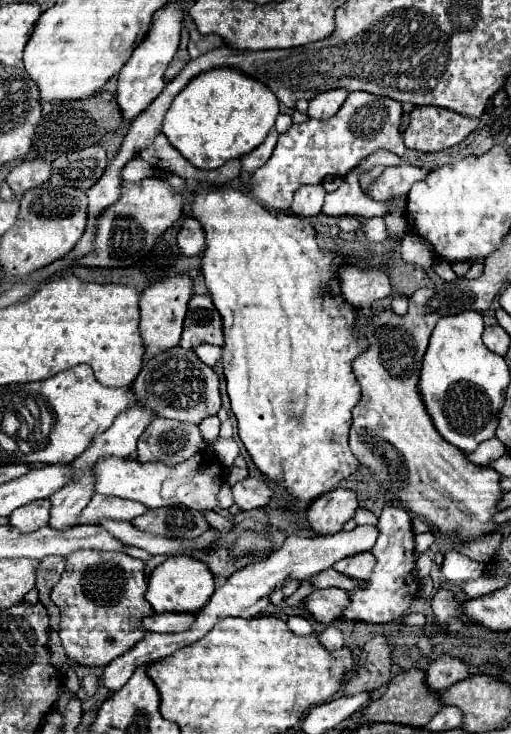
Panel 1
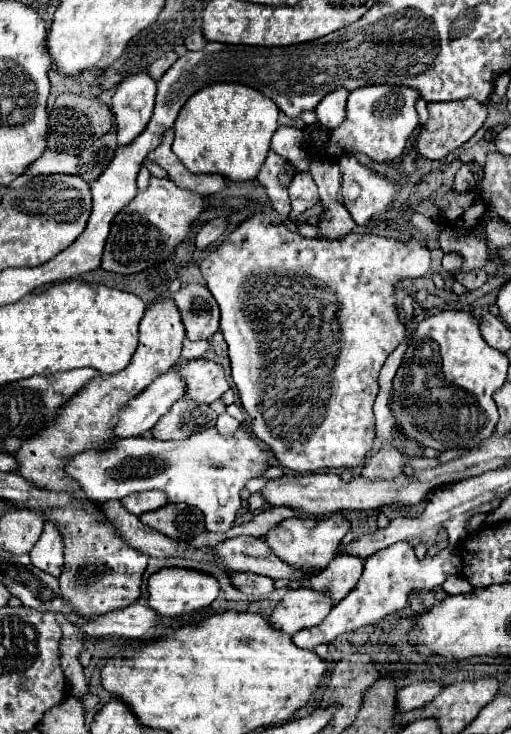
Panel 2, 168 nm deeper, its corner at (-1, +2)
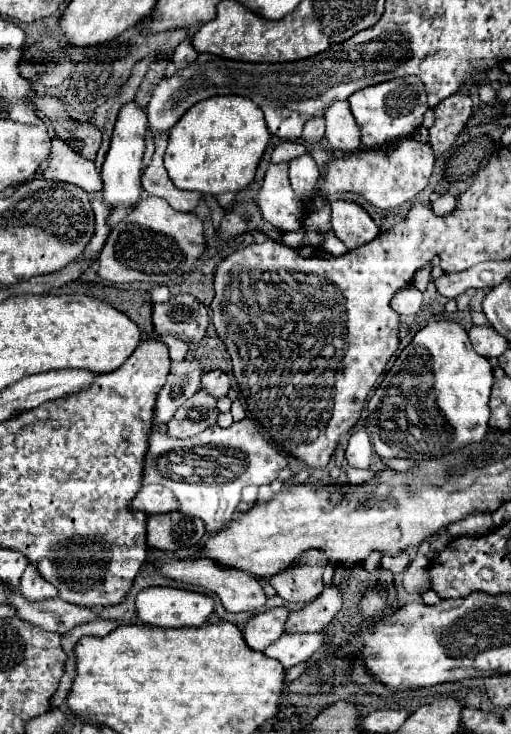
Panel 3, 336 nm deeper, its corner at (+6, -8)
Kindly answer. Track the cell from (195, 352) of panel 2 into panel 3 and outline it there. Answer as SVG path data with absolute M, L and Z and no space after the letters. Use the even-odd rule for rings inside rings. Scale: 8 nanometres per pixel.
M161 337L161 341L167 345L167 349L169 349L169 357L173 359L173 361L181 361L181 359L187 359L187 355L189 355L189 347L187 347L187 343L181 343L177 337Z

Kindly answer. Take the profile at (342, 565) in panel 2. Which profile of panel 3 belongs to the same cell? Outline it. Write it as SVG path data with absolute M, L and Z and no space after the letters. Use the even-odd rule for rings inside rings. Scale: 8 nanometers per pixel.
M329 585L323 589L317 601L307 603L303 609L289 615L285 623L285 633L317 633L323 631L335 613L341 609L343 597L337 585Z

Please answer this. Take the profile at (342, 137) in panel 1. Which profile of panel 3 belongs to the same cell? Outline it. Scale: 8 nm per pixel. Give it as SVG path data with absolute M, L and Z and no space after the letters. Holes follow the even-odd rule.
M415 75L365 87L349 97L349 105L357 125L361 127L361 149L375 149L381 145L385 147L401 137L409 137L423 123L423 115L429 109L425 87Z

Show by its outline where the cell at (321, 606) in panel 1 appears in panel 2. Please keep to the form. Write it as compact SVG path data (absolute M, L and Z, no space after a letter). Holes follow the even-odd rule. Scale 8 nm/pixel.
M308 587L292 589L274 609L270 623L288 635L294 635L300 629L320 625L332 607L332 593L328 591L318 593Z

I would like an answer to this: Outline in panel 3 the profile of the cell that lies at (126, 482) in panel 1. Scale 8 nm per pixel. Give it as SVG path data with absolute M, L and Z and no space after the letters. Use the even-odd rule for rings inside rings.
M241 419L229 429L209 427L193 437L177 439L155 429L149 439L149 455L145 459L145 479L143 485L165 485L179 499L179 511L205 521L209 533L225 529L233 511L241 501L241 489L249 485L269 485L277 479L279 471L289 465L289 455L283 453L271 437L267 437L257 423L251 419ZM199 449L231 449L231 455L199 455Z

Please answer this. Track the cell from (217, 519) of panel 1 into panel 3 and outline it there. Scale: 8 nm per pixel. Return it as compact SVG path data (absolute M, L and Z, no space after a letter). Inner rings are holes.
M307 551L305 559L297 561L289 571L275 575L269 583L275 587L277 595L291 603L311 603L323 591L323 569L325 555L321 551Z

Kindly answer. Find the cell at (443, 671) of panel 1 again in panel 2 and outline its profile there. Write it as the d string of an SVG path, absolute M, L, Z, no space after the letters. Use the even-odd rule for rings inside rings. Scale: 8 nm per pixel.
M418 681L408 687L402 687L396 699L398 711L412 711L428 705L440 693L440 689L442 689L442 683L434 683L434 681Z

